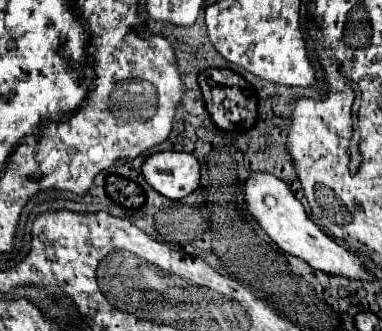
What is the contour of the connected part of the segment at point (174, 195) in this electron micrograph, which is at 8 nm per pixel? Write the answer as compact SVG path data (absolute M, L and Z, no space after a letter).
M152 153L142 163L142 175L152 189L176 201L190 195L198 187L200 165L190 153Z

